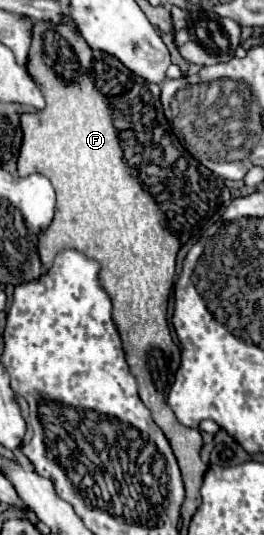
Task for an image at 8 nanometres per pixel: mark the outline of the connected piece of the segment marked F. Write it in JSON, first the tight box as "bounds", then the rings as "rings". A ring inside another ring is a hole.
{"bounds":[18,17,206,519],"rings":[[[62,17],[60,23],[36,21],[32,27],[26,69],[40,83],[46,107],[36,113],[22,113],[20,117],[22,145],[18,175],[40,173],[50,179],[56,191],[54,219],[38,235],[42,263],[52,263],[64,247],[76,249],[100,263],[98,279],[112,301],[112,319],[120,333],[130,371],[138,381],[140,399],[164,431],[178,459],[186,487],[180,513],[182,519],[190,519],[200,503],[200,485],[206,473],[206,465],[200,459],[202,435],[198,429],[178,423],[174,411],[166,405],[166,395],[180,363],[180,349],[174,345],[166,325],[166,299],[174,283],[180,239],[166,229],[166,213],[144,191],[134,169],[126,163],[112,111],[90,75],[94,51],[76,31],[68,17]]]}

